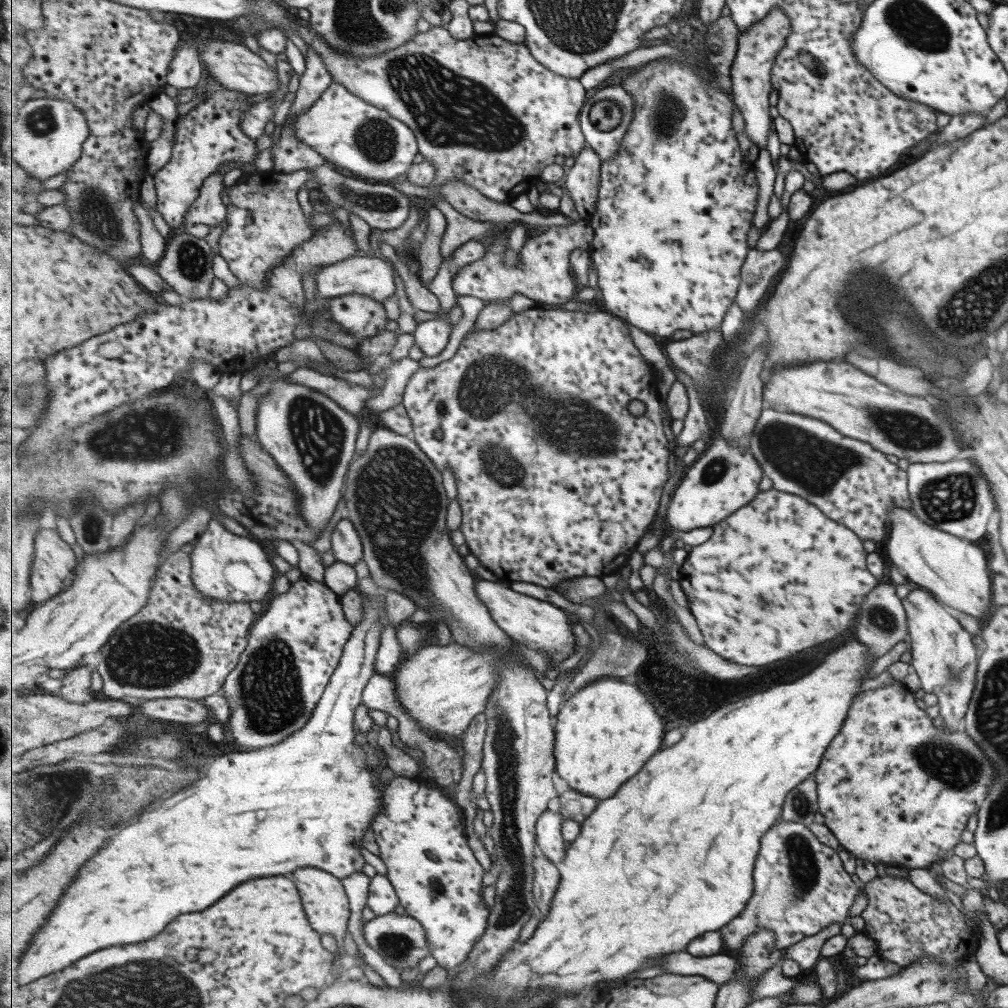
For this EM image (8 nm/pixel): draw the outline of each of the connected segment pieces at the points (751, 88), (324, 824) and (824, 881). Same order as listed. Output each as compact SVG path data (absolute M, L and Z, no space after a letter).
M773 9L763 21L756 22L748 33L740 33L737 56L731 69L733 100L745 120L748 139L759 150L768 148L769 90L771 90L771 70L777 53L786 45L785 38L791 32L791 19L783 9Z
M371 574L360 580L358 586L364 599L363 620L354 627L340 665L307 726L277 746L220 756L207 768L205 778L165 800L159 810L145 812L141 824L133 824L113 836L109 846L87 862L85 870L81 870L79 878L61 898L63 904L57 906L45 930L37 934L25 958L21 958L17 984L29 984L41 976L65 970L75 960L103 948L151 940L173 918L207 910L227 892L251 878L263 876L263 872L265 876L275 876L315 866L341 880L361 873L365 866L361 852L365 830L372 828L377 815L385 811L383 790L391 773L387 752L380 744L374 748L369 743L357 742L356 712L362 705L364 689L376 673L375 660L386 612L386 590L377 586Z
M783 820L765 834L754 878L756 893L747 908L720 930L726 946L738 954L744 952L751 934L759 933L761 929L773 931L776 946L783 950L830 924L848 923L845 917L859 889L843 869L837 851L817 841L804 824Z

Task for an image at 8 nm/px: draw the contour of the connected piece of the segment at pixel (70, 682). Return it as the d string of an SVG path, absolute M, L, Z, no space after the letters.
M89 664L79 665L66 672L59 695L69 702L85 704L95 701L95 692L91 689L92 668Z

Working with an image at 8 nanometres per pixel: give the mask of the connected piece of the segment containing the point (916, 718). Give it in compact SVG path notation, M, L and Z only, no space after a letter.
M898 682L893 685L886 685L872 690L863 690L852 699L847 711L843 726L835 734L833 742L829 742L825 749L823 760L820 761L819 768L812 773L816 787L816 802L819 813L823 815L824 825L829 832L835 836L841 849L851 853L856 858L868 860L873 865L884 864L892 866L905 866L908 869L925 869L933 864L938 858L947 856L952 849L960 842L959 834L965 828L967 819L977 813L977 808L985 797L987 788L991 785L993 774L996 774L995 768L991 766L986 754L976 745L967 733L957 731L944 731L941 726L936 727L927 717L925 709L917 707L914 701L914 695Z

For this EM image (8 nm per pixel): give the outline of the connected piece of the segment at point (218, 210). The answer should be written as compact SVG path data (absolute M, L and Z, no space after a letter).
M212 174L204 182L200 196L196 198L192 208L188 210L184 226L191 227L201 223L211 226L222 226L228 215L228 205L221 200L223 188L225 188L223 174Z

